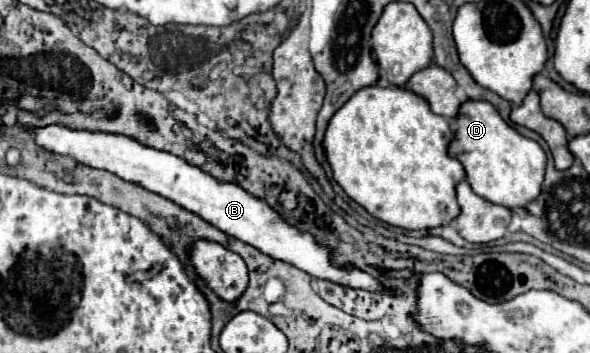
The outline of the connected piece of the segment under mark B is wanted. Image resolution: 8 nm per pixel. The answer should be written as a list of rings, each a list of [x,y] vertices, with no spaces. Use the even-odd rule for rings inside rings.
[[[50,124],[50,126],[36,126],[30,128],[30,132],[36,138],[36,144],[42,146],[48,152],[70,156],[76,162],[92,168],[100,168],[106,172],[112,172],[120,176],[122,180],[128,180],[132,184],[138,184],[154,194],[160,194],[164,198],[170,198],[172,202],[184,206],[186,210],[202,216],[228,236],[234,236],[246,244],[256,246],[264,254],[270,254],[272,258],[284,260],[310,276],[324,278],[336,284],[352,286],[352,288],[364,288],[364,290],[384,290],[376,278],[372,278],[366,272],[360,270],[342,270],[332,266],[328,248],[318,246],[310,234],[302,234],[298,228],[286,224],[264,200],[250,196],[246,190],[242,190],[238,184],[224,184],[212,178],[210,174],[202,172],[196,166],[186,164],[182,158],[172,156],[168,152],[160,152],[154,148],[148,148],[140,144],[138,140],[132,140],[124,134],[108,134],[108,132],[88,132],[88,130],[74,130],[62,124]]]

